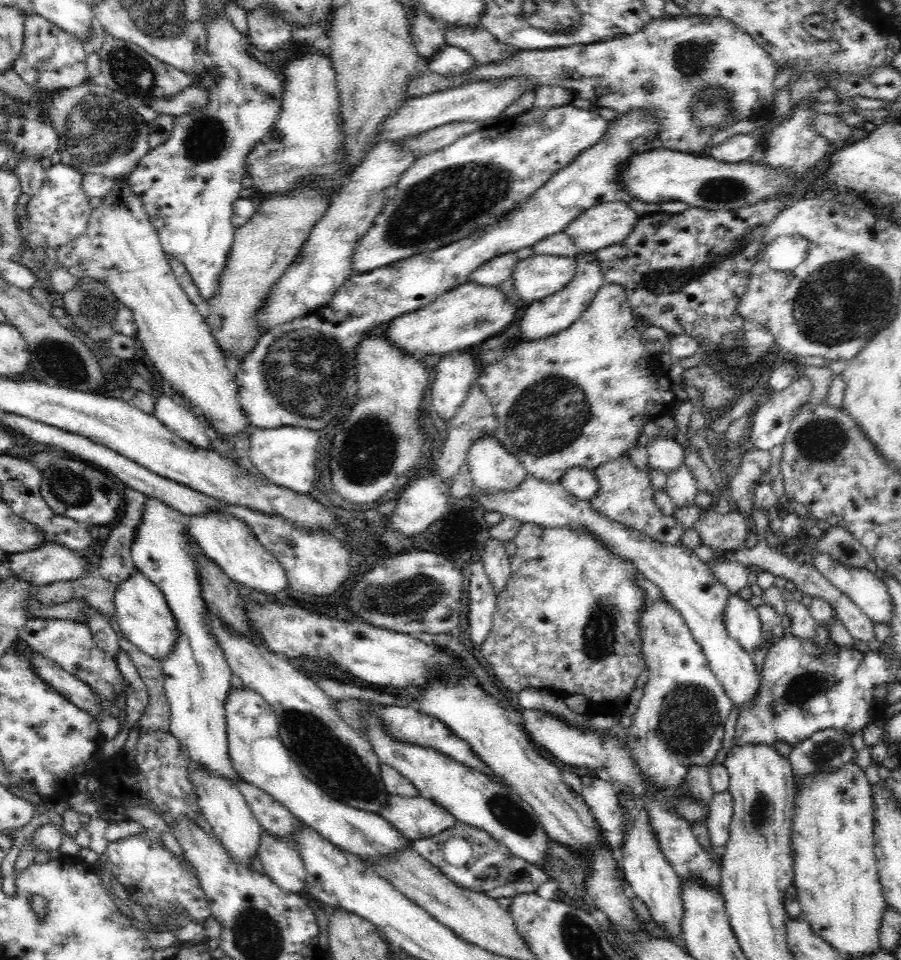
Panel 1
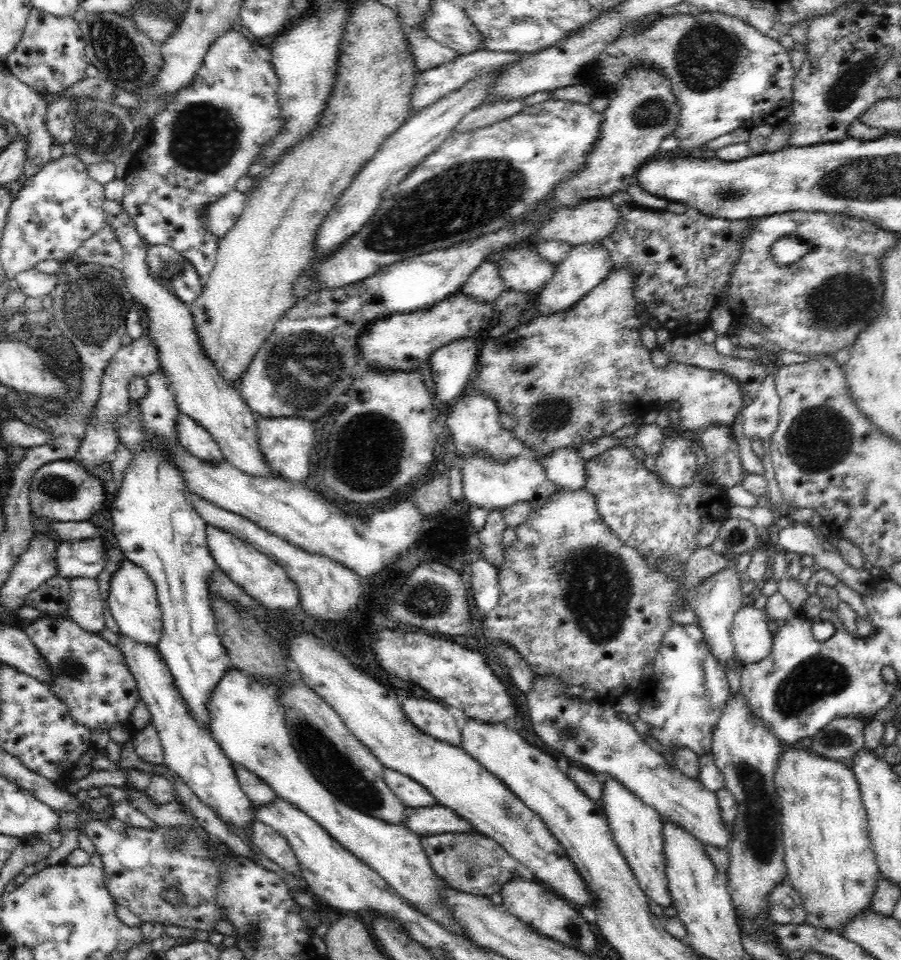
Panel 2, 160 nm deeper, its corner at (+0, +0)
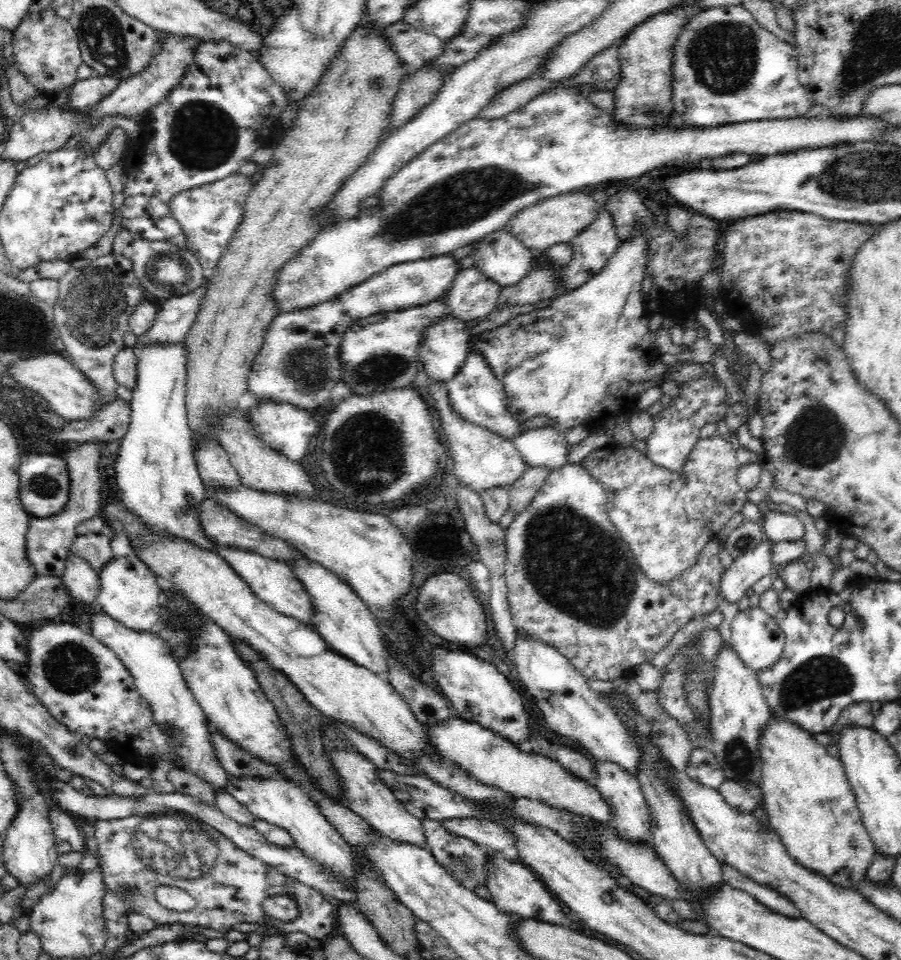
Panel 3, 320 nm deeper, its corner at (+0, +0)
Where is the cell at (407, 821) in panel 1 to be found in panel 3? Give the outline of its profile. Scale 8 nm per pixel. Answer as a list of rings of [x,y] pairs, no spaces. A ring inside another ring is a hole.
[[[455,818],[441,822],[443,827],[458,836],[464,836],[494,851],[504,851],[514,848],[515,838],[513,834],[500,823],[486,819]]]

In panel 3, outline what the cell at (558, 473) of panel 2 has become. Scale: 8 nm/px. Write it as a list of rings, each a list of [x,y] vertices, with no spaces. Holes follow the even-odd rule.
[[[556,426],[519,430],[511,441],[528,467],[543,466],[556,470],[567,463],[568,443]]]

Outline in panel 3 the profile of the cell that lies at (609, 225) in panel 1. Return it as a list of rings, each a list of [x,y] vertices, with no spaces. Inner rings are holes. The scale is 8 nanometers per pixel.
[[[583,192],[558,194],[540,200],[516,212],[505,228],[533,253],[542,253],[552,245],[571,242],[576,234],[585,230],[599,214],[600,205],[590,195]]]

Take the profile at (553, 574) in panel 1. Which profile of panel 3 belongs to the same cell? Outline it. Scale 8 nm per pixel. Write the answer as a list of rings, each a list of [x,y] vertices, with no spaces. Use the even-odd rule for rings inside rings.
[[[580,462],[566,463],[559,469],[552,470],[550,474],[542,481],[540,490],[537,490],[536,496],[530,500],[530,504],[526,504],[524,510],[516,512],[512,522],[504,530],[504,546],[506,549],[505,556],[505,580],[507,585],[507,600],[511,612],[514,627],[522,633],[528,633],[528,637],[532,637],[542,643],[553,646],[558,652],[561,652],[576,670],[583,674],[587,680],[616,680],[620,676],[633,676],[634,666],[642,664],[642,662],[651,662],[676,634],[680,628],[683,628],[689,620],[692,620],[698,614],[706,614],[717,610],[717,593],[722,582],[722,574],[725,568],[722,567],[720,558],[721,540],[708,542],[704,550],[700,553],[698,564],[692,566],[692,570],[686,570],[680,580],[672,582],[668,585],[660,585],[651,582],[641,571],[636,563],[632,551],[623,541],[617,528],[610,520],[607,513],[607,496],[604,487],[598,482]]]

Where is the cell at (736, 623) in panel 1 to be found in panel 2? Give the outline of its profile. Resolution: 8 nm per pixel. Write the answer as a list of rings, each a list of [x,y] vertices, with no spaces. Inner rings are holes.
[[[752,605],[736,611],[731,634],[734,656],[742,665],[756,664],[770,654],[774,634],[769,630],[768,623],[765,612]]]

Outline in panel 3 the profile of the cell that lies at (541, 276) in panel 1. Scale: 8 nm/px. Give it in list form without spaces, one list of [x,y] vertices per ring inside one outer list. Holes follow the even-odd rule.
[[[506,230],[486,234],[471,245],[472,266],[499,286],[520,282],[535,254]]]

